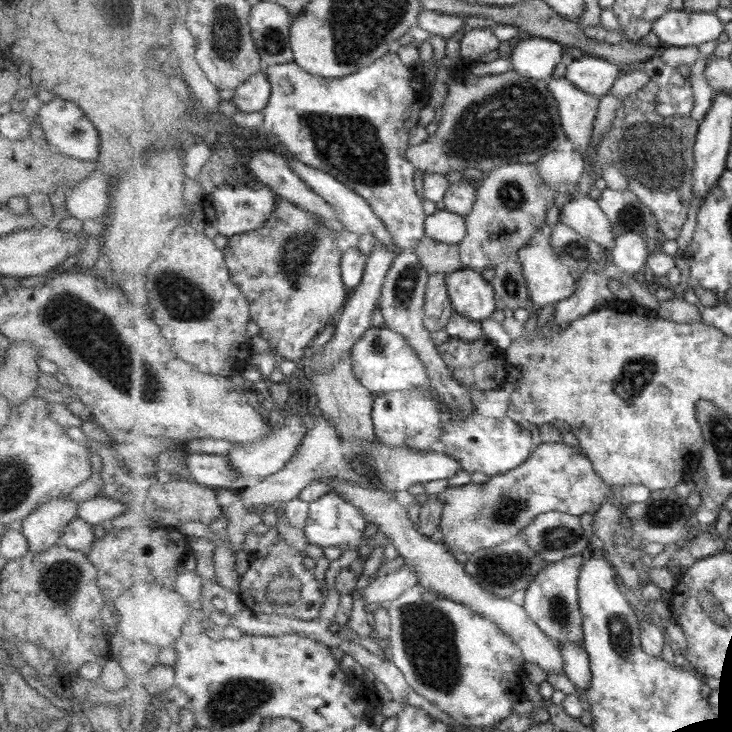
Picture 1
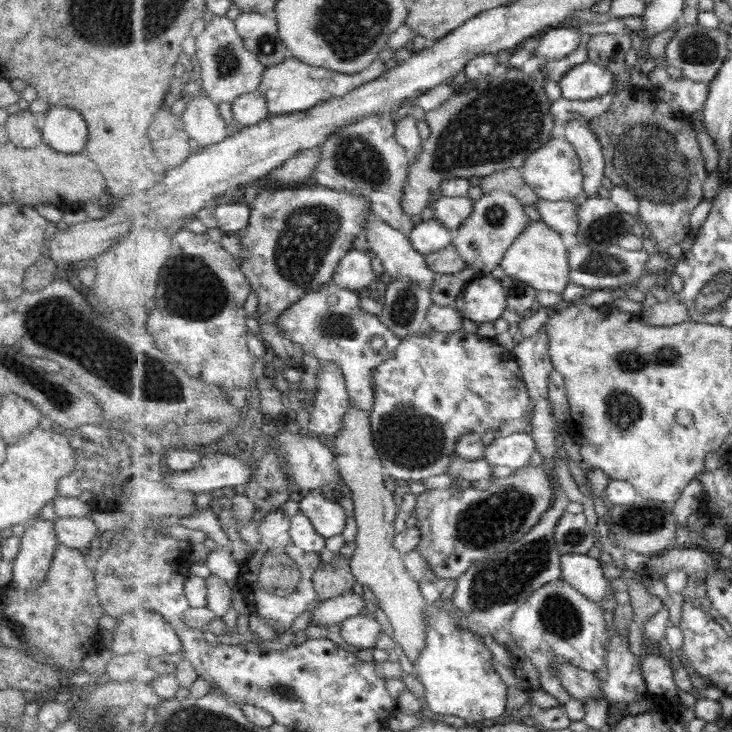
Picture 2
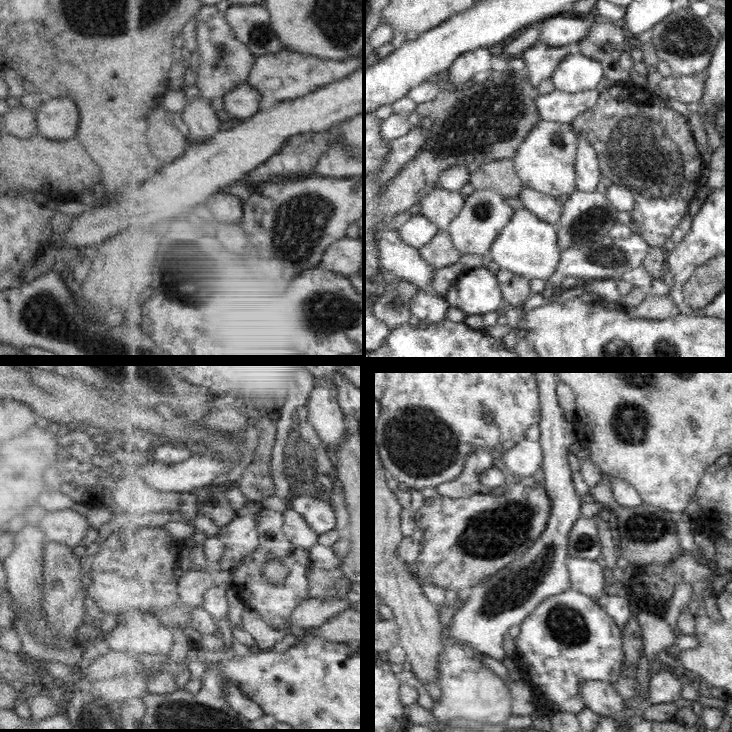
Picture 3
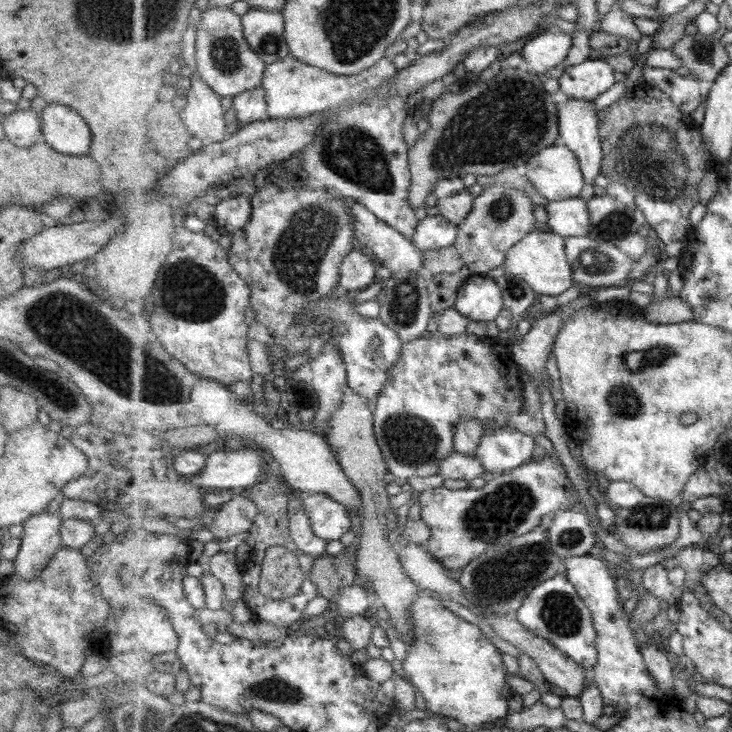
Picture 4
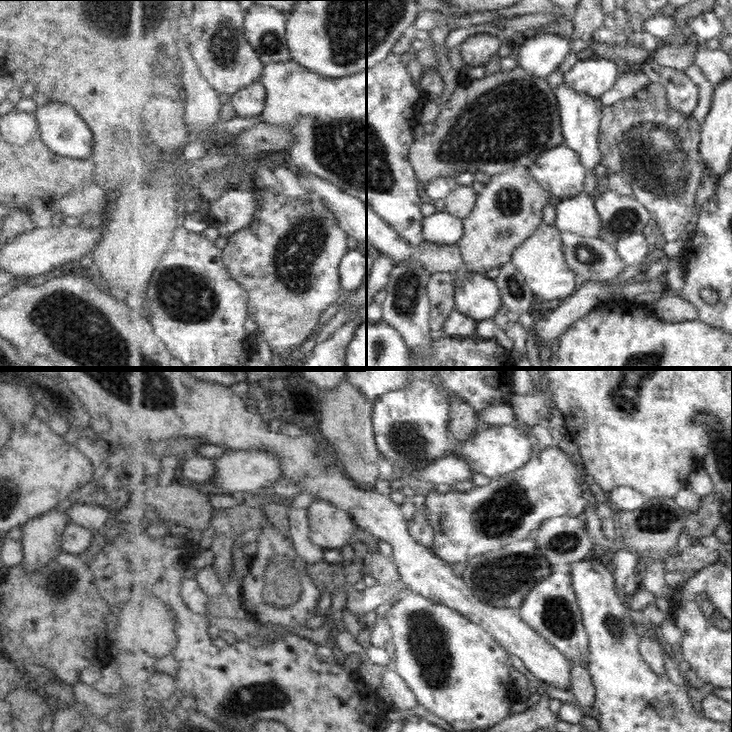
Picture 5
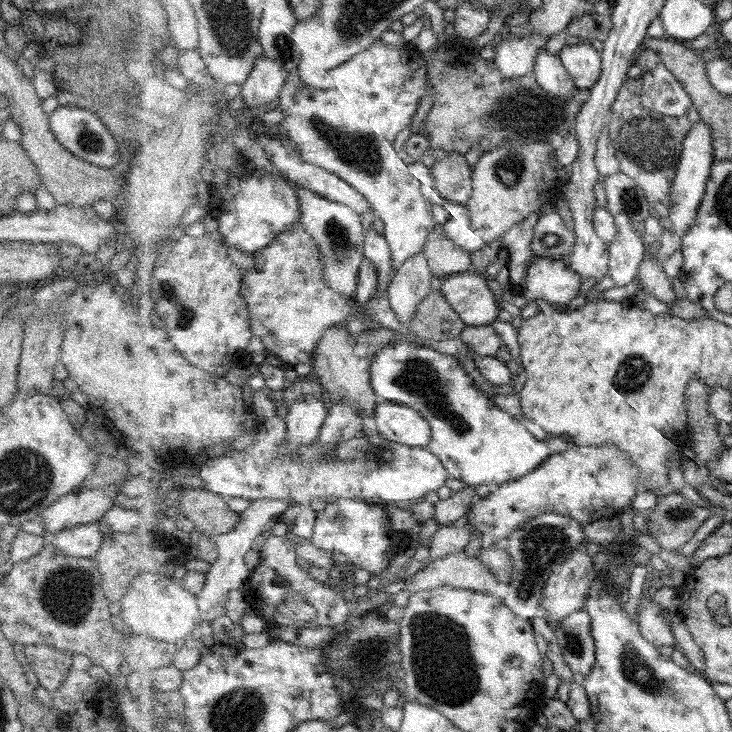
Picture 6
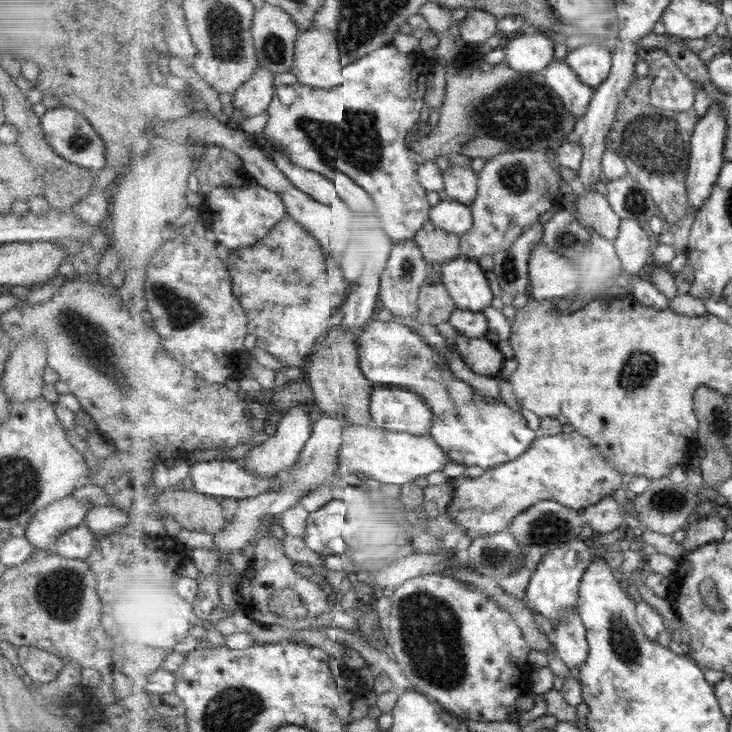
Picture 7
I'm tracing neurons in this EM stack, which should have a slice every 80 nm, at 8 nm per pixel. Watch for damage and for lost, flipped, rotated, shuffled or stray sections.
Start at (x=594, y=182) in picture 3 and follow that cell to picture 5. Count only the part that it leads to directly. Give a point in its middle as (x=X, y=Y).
(x=582, y=117)

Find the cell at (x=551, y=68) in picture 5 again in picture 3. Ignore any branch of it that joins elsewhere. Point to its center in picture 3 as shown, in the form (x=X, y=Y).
(x=568, y=30)

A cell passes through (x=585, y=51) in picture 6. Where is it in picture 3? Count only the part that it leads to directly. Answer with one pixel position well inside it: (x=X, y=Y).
(x=579, y=73)

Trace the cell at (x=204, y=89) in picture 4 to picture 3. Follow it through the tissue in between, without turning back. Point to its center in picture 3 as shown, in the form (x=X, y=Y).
(x=202, y=120)

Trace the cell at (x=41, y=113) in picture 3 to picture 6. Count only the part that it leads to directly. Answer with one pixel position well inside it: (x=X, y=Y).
(x=82, y=133)

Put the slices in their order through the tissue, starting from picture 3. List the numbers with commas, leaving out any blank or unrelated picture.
3, 2, 4, 5, 1, 7, 6

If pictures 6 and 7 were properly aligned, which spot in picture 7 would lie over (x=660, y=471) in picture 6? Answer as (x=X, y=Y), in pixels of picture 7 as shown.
(x=652, y=455)

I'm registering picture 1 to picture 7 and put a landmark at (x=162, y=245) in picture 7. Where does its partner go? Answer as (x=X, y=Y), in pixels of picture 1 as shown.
(x=162, y=236)

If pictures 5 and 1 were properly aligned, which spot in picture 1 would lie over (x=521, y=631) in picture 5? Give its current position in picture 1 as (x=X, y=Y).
(x=523, y=627)

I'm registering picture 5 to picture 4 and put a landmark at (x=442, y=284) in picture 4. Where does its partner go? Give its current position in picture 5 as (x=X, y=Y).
(x=444, y=284)

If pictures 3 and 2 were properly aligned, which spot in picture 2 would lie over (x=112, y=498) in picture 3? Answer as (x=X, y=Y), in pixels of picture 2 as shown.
(x=119, y=502)

